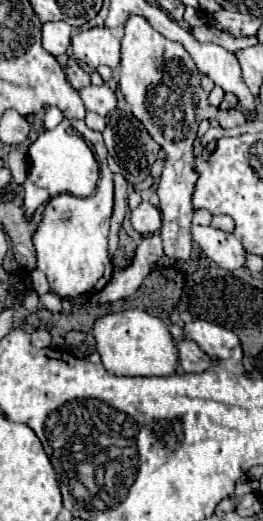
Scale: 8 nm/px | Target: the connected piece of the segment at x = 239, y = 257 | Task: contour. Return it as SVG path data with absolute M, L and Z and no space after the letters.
M193 225L191 227L193 241L200 245L200 249L222 269L236 271L246 265L246 249L244 245L232 235L224 233L211 226Z

